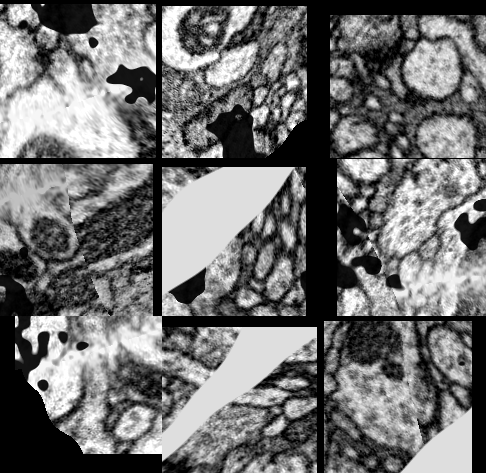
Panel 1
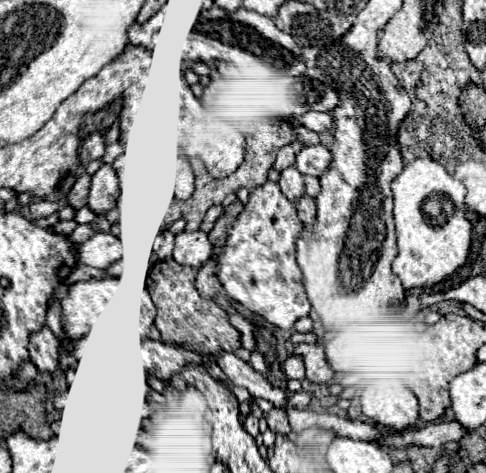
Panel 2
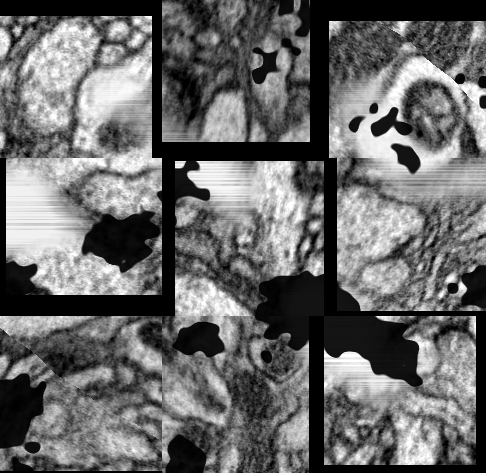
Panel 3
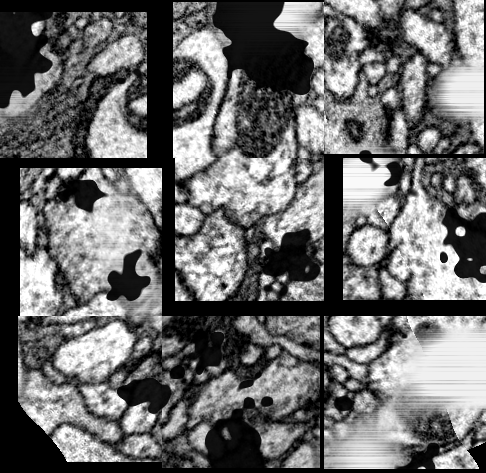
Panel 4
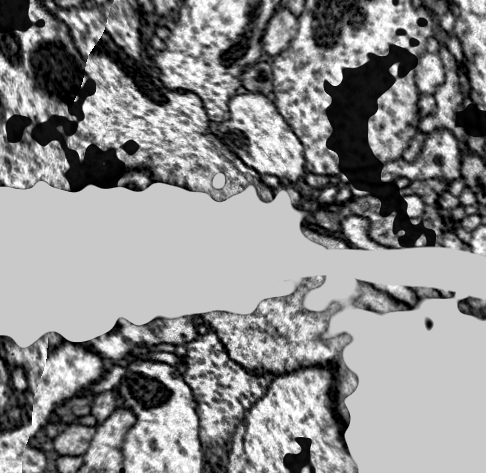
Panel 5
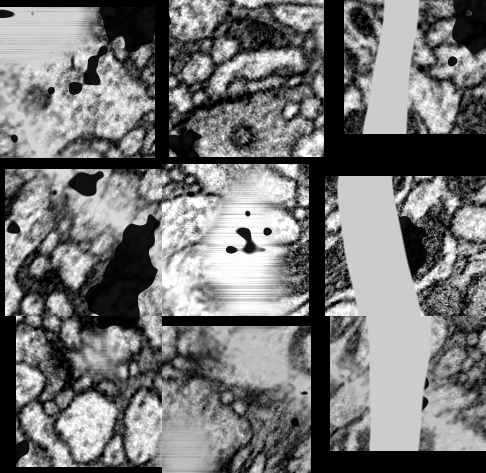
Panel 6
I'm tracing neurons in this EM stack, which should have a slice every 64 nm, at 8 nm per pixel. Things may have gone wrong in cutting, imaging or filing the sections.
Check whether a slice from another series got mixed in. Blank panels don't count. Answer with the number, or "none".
5

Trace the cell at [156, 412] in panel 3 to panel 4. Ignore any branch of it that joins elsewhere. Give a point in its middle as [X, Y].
[373, 74]

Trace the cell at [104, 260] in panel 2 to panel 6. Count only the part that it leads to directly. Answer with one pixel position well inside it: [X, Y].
[131, 143]

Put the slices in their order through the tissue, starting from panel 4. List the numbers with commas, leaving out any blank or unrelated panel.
4, 6, 3, 1, 2

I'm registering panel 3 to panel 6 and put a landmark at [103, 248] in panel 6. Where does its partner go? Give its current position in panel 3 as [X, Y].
[0, 143]

